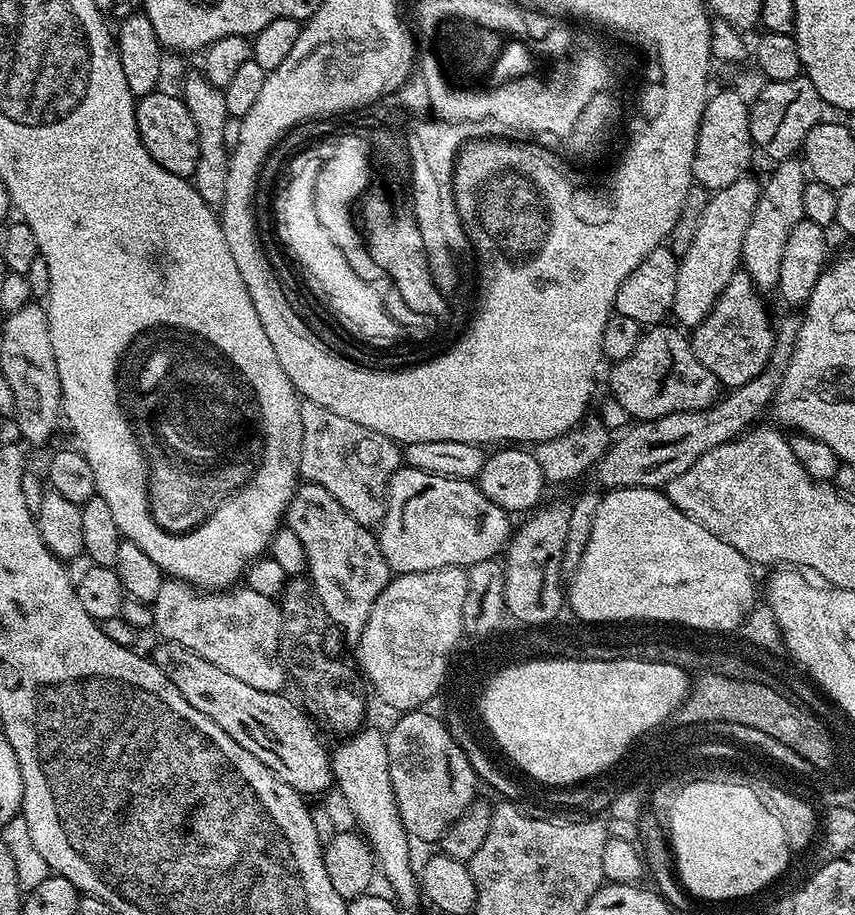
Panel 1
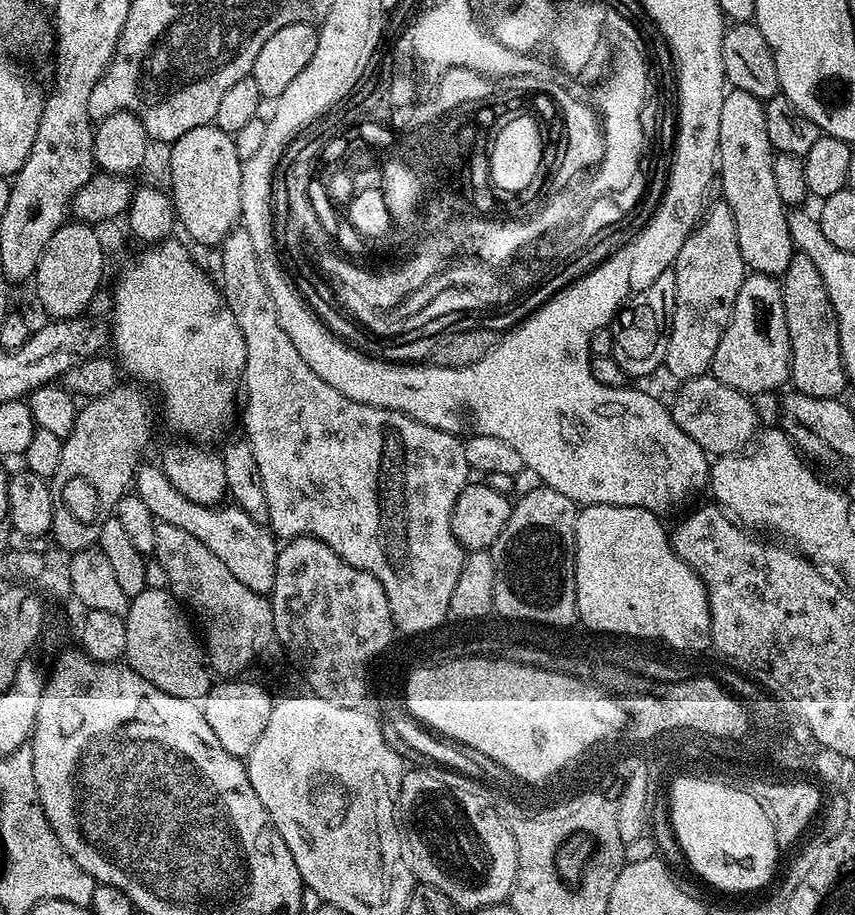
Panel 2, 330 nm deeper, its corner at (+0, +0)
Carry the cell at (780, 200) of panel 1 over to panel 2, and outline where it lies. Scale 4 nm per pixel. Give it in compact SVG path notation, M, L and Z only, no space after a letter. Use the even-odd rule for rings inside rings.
M761 272L745 275L738 290L738 298L734 298L734 310L722 334L722 342L718 342L718 350L714 350L710 374L718 382L737 388L749 398L756 398L759 392L768 392L771 388L783 389L789 383L792 374L792 351L790 334L786 330L786 306L782 302L782 290L777 277Z

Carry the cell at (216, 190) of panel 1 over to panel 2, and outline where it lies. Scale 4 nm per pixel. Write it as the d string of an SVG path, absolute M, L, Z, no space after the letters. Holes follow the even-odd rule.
M243 226L233 228L230 234L226 234L226 238L218 246L220 252L220 276L218 275L219 283L222 285L224 301L230 306L230 310L234 314L234 322L241 331L240 340L242 341L242 355L246 358L246 366L244 367L244 375L242 377L242 420L244 416L244 432L248 445L254 450L254 458L258 462L258 474L262 478L262 490L266 490L266 506L270 506L270 518L268 524L271 531L275 533L281 541L287 542L293 540L296 536L313 536L322 542L326 542L326 546L330 546L330 550L334 550L342 559L350 566L354 566L358 570L366 570L370 574L374 574L374 578L378 578L378 582L382 582L382 590L386 590L386 596L391 597L392 607L396 611L396 619L404 628L422 629L427 628L432 624L430 622L430 574L462 574L462 566L466 549L454 538L454 530L452 529L452 507L454 502L458 502L458 494L462 494L462 490L470 483L470 469L466 462L466 450L464 449L464 440L459 435L451 432L443 432L434 426L426 426L422 422L418 422L414 418L404 416L401 412L392 412L388 408L375 408L369 404L362 402L354 402L354 398L346 398L338 390L334 390L334 386L330 386L326 382L322 382L322 378L318 378L318 374L314 374L314 370L310 370L310 366L306 366L306 361L302 358L302 354L298 354L298 350L294 350L294 342L290 342L289 335L286 330L282 330L282 326L278 322L278 310L274 306L274 298L270 298L270 290L266 290L266 282L262 278L262 270L258 266L258 253L254 250L254 241L250 239L250 234Z

